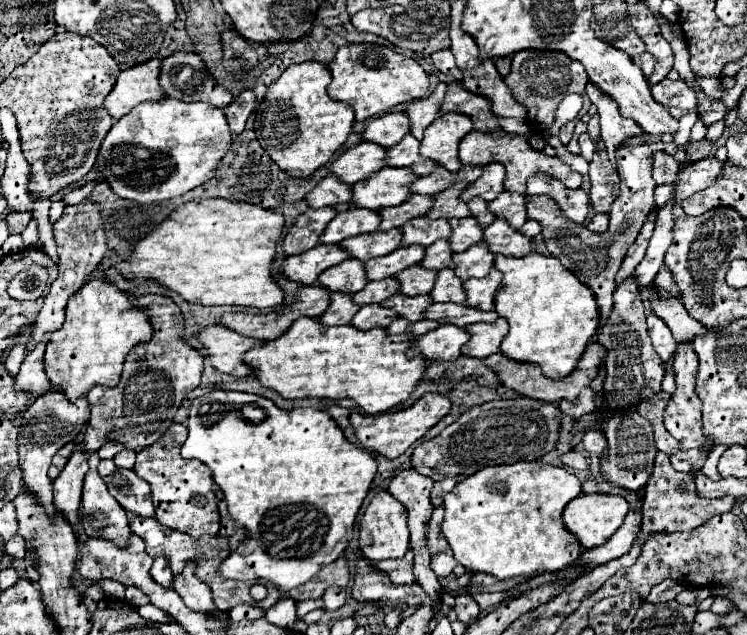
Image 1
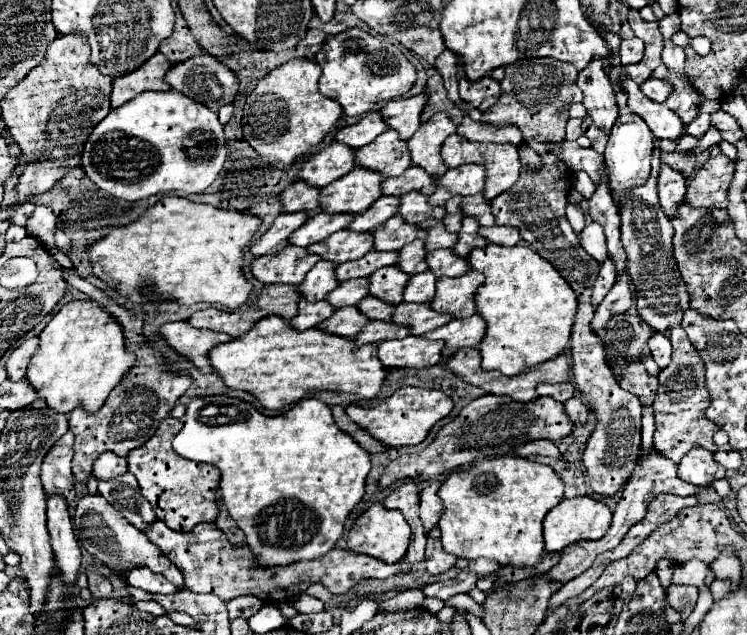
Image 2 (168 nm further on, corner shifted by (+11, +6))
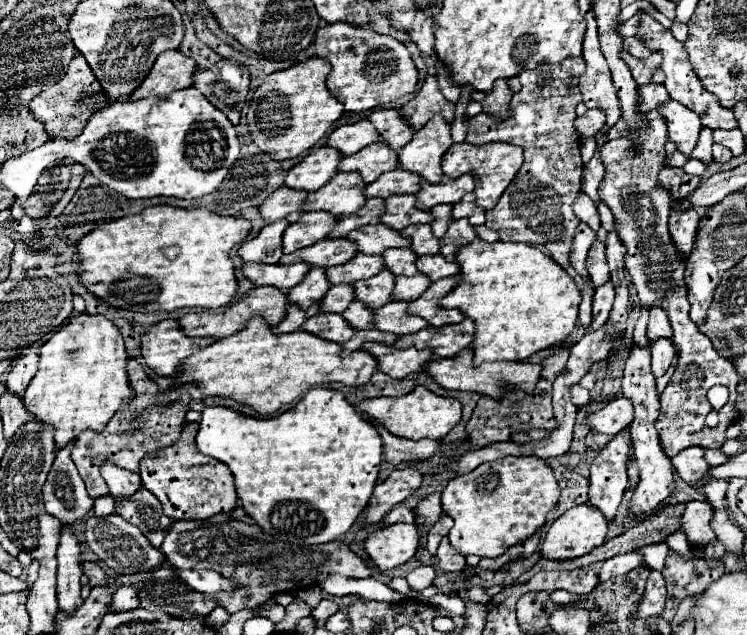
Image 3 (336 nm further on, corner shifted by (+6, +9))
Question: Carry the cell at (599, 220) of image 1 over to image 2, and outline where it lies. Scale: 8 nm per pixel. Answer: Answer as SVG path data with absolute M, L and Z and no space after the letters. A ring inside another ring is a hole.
M596 221L586 223L586 227L582 229L582 233L580 233L578 237L580 237L582 247L584 247L592 257L596 257L596 261L602 263L602 261L608 257L604 229L600 229L600 225L598 225Z

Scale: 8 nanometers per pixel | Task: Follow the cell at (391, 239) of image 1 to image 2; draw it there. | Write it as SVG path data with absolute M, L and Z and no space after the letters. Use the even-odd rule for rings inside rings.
M350 229L338 231L330 235L328 239L314 243L308 247L310 253L318 253L322 259L334 261L334 263L344 263L352 259L364 257L368 251L374 249L374 239L372 233L356 233Z

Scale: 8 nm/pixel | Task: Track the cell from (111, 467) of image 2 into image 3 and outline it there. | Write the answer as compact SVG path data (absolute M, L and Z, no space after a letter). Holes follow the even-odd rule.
M109 462L101 468L101 474L103 474L115 502L119 502L121 498L133 496L143 486L139 474L129 472L129 470L121 470L119 466L109 466Z

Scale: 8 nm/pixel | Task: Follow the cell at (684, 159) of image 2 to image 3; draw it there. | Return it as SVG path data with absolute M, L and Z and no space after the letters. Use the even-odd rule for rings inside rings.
M663 168L659 172L659 186L669 190L673 200L681 200L699 186L699 178L685 174L683 168Z

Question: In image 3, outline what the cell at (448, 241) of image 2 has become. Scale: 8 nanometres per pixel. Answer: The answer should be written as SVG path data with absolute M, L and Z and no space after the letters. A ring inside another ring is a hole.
M429 224L407 226L405 230L401 230L401 234L411 240L411 246L409 246L409 248L411 248L417 256L437 254L437 252L439 252L439 240L433 236Z

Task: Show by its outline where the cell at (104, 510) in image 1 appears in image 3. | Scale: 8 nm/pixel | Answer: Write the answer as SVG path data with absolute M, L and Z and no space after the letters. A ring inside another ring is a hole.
M111 514L107 518L89 518L85 522L85 538L89 548L103 560L115 574L133 574L137 570L147 570L149 566L157 566L163 554L149 544L149 540L137 530L137 526L125 522L119 514Z

